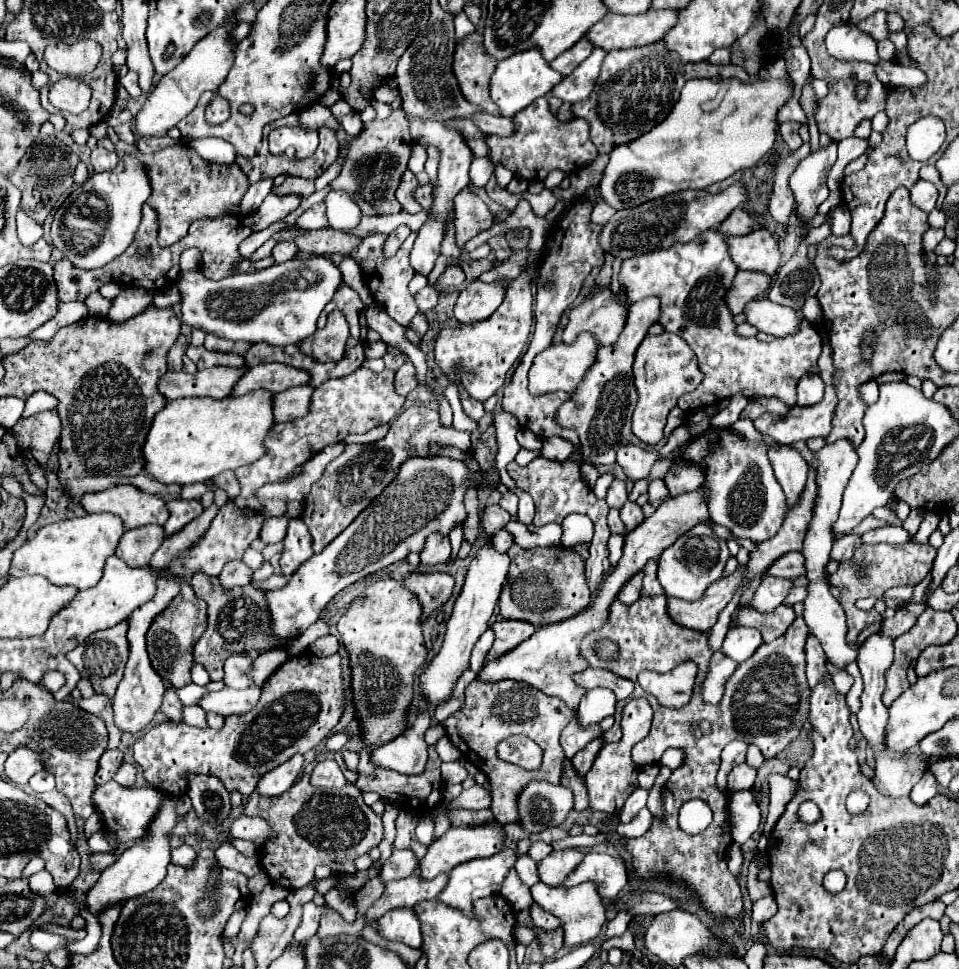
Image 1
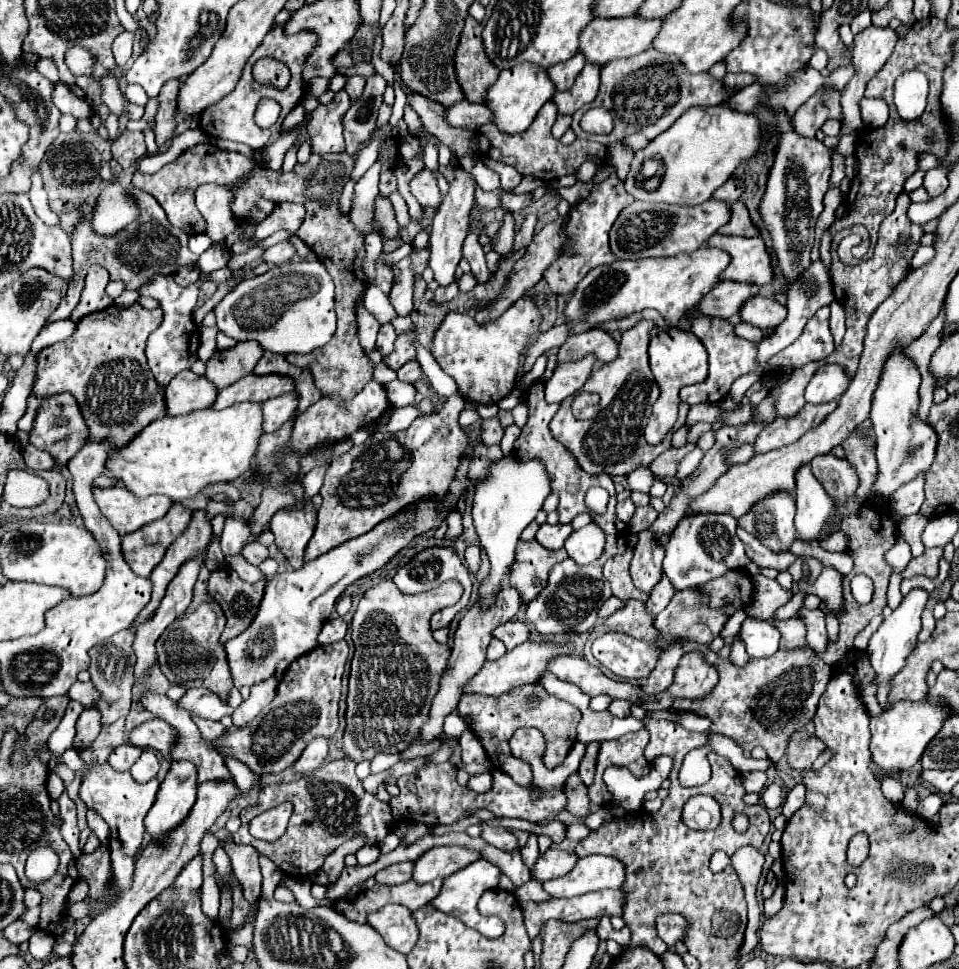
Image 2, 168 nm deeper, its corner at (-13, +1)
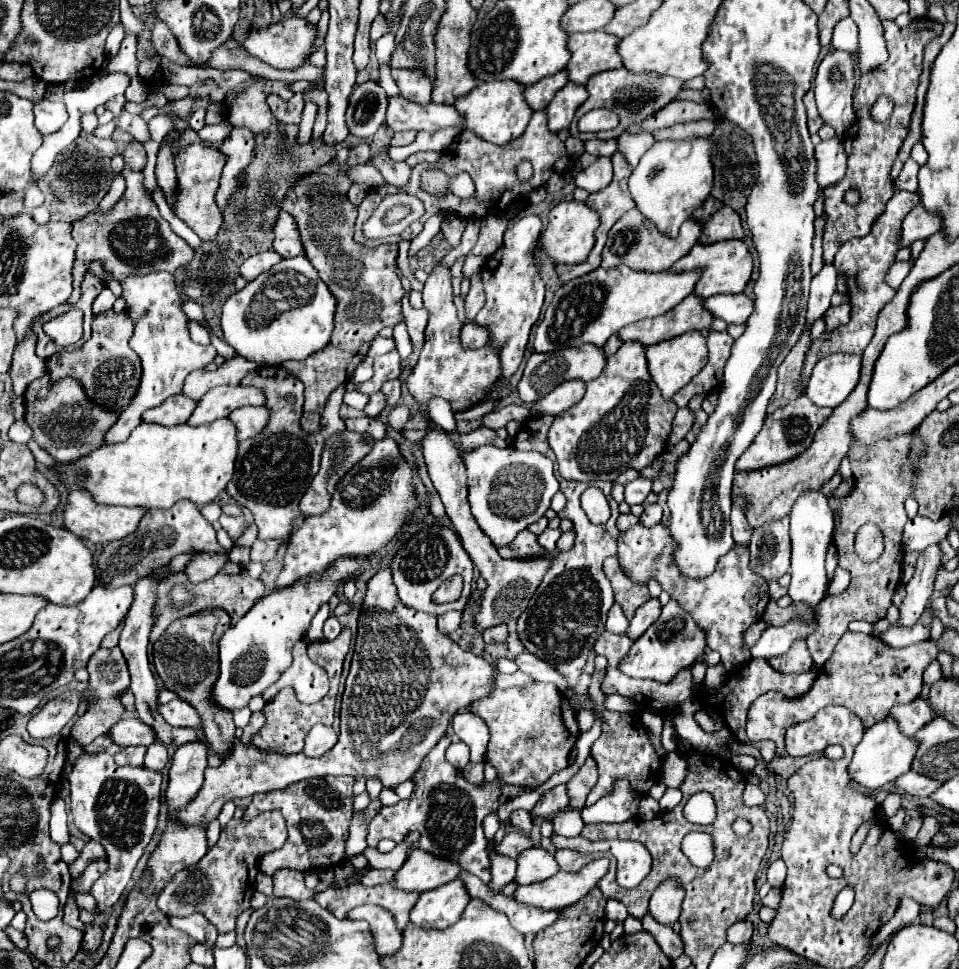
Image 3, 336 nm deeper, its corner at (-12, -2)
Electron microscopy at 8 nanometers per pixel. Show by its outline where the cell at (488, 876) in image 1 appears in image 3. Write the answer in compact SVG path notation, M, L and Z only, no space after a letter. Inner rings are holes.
M457 878L441 888L423 892L413 906L411 922L425 928L447 928L461 918L469 900L471 896L465 890L463 880Z

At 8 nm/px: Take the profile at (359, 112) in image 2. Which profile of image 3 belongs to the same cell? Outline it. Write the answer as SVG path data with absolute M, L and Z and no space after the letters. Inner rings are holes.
M365 82L355 86L349 96L349 108L345 114L349 134L357 138L367 138L369 134L375 134L385 122L387 102L389 100L381 84Z

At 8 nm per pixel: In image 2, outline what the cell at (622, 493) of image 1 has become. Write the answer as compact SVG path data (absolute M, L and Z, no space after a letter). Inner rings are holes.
M626 499L626 501L618 501L618 505L616 505L616 513L618 513L618 519L620 519L620 521L628 523L628 521L632 519L632 515L634 515L634 503L632 503L630 499Z

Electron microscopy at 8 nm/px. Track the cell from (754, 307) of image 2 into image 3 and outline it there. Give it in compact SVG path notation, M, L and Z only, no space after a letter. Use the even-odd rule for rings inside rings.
M717 294L705 298L705 306L715 318L727 324L745 324L755 310L755 302L745 294Z

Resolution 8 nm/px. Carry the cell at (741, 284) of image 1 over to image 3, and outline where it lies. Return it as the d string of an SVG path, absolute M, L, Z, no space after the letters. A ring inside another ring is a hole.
M691 294L687 296L677 308L669 310L663 316L639 320L629 326L625 326L619 332L619 338L623 342L627 340L639 340L643 346L681 336L689 330L705 330L709 324L713 324L713 314L705 308L705 298Z

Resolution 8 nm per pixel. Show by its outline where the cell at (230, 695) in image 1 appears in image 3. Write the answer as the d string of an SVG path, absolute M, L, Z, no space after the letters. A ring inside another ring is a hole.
M175 698L169 704L163 704L159 708L159 712L171 726L193 726L193 728L203 726L203 720L201 720L199 712L181 698Z

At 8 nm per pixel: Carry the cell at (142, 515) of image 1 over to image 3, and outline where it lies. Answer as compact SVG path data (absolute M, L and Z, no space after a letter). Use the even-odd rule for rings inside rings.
M73 488L67 498L67 508L65 508L65 528L71 530L75 536L89 540L93 544L109 544L113 540L121 540L135 532L139 528L141 518L145 516L145 508L127 508L127 506L109 506L109 504L99 504L89 496L87 490L83 488Z

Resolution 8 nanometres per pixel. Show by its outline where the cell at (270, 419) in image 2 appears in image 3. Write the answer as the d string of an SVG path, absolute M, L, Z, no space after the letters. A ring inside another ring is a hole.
M243 406L229 414L233 424L237 424L239 440L255 438L257 434L261 434L269 424L269 416L271 410L267 406Z

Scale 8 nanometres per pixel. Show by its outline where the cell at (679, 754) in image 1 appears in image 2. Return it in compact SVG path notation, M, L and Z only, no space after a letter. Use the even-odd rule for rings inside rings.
M662 755L656 757L652 769L646 777L634 777L626 767L608 767L604 771L604 783L608 793L612 795L612 805L622 807L626 813L634 813L642 809L644 795L650 791L658 791L662 781L668 777L672 769L672 759Z

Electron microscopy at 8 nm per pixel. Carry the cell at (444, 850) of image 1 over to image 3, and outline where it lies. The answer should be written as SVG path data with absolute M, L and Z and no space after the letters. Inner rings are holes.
M411 850L405 864L399 868L395 876L395 886L401 890L415 890L425 892L437 886L443 886L455 880L461 874L461 864L449 858L433 856L425 850Z

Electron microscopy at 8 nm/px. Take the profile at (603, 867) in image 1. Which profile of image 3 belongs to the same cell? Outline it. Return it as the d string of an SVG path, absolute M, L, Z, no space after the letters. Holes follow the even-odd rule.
M597 858L583 866L579 872L557 872L549 880L519 886L515 900L541 908L567 908L587 896L607 874L607 870L609 860Z

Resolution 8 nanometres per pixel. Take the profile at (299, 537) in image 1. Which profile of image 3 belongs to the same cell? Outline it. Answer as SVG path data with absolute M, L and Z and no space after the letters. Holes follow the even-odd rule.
M269 366L247 374L243 384L259 386L267 392L267 406L273 410L273 416L261 436L239 442L235 474L227 484L227 492L241 506L253 512L261 540L281 540L287 544L295 520L301 518L299 500L319 472L325 442L321 442L317 436L305 436L305 432L301 432L299 418L303 414L303 382L299 378L289 376L281 368ZM289 396L293 396L293 402L289 402Z

